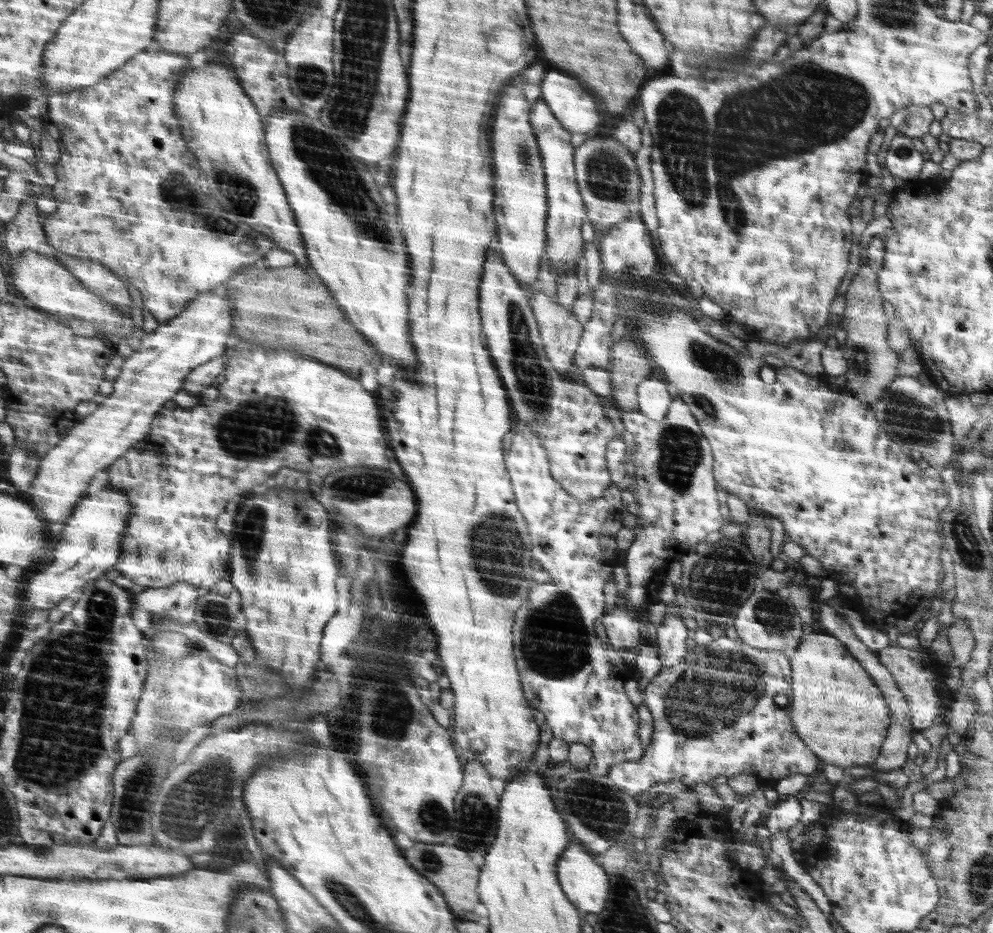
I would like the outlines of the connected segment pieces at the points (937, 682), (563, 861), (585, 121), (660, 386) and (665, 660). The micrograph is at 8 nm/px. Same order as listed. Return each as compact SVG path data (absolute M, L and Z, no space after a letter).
M892 643L876 653L879 662L892 673L896 685L904 692L908 706L910 707L910 716L913 729L917 731L931 728L936 722L943 717L944 710L951 708L951 696L954 691L949 690L944 679L938 678L938 672L918 666L918 650L908 650Z
M568 844L560 855L558 878L568 900L577 909L585 914L598 914L604 909L608 896L608 876L580 844Z
M556 70L546 72L541 84L541 98L556 120L569 132L590 132L600 122L596 100L580 84Z
M650 376L650 378L646 378L644 382L640 382L640 386L637 390L637 400L638 400L638 410L640 412L644 412L650 420L664 420L664 416L666 416L666 412L668 412L668 408L670 408L670 396L668 396L668 392L674 392L674 390L666 390L666 382L662 382L658 376Z
M667 613L662 620L662 626L657 629L658 656L662 668L671 668L687 656L688 630L680 618L682 614Z

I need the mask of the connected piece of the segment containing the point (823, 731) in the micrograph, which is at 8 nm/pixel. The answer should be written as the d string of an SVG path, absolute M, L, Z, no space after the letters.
M818 630L804 636L792 656L792 672L796 672L796 684L792 684L796 692L791 706L792 720L796 720L795 730L800 732L800 738L804 736L802 741L808 744L808 748L812 748L812 752L816 752L816 756L824 756L824 762L836 764L840 768L874 762L880 754L880 746L890 726L888 704L884 702L884 696L874 686L872 678L864 672L864 668L847 651L843 641L825 631Z

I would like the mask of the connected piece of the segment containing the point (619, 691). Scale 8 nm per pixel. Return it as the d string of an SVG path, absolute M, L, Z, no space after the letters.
M530 426L518 430L506 458L508 472L512 472L512 480L516 480L515 496L520 496L524 519L532 524L532 548L536 548L532 554L552 576L552 586L534 586L534 590L530 590L528 606L522 606L514 616L516 622L512 628L513 647L518 660L522 690L531 707L544 713L545 723L552 729L555 738L567 743L582 743L590 748L593 763L585 770L592 776L603 777L616 764L640 760L648 750L648 744L644 744L644 716L640 716L640 704L633 704L624 691L624 682L632 678L632 664L629 662L627 666L628 662L622 661L622 656L610 643L600 640L594 627L596 621L606 614L606 602L602 594L606 581L615 566L624 564L617 544L620 544L620 532L624 532L624 512L628 512L628 508L624 508L624 490L630 484L632 476L624 466L624 462L630 464L630 458L624 460L624 456L633 451L634 447L628 438L608 442L607 468L608 472L612 472L612 483L608 483L604 496L588 501L576 499L576 496L572 496L552 478L546 448Z

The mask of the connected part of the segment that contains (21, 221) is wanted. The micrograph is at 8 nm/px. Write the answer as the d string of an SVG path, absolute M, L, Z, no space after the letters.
M38 196L28 198L22 204L17 217L5 226L7 228L5 251L16 260L30 250L60 260L56 248L48 240L42 223L43 213L38 209L37 199Z

